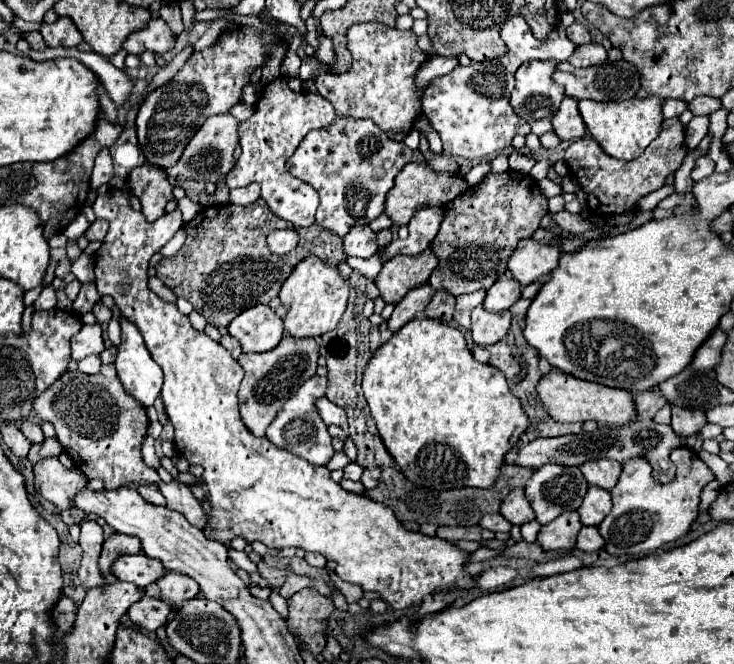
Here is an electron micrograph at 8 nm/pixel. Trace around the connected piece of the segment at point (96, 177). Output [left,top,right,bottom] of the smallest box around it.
[90,148,114,190]

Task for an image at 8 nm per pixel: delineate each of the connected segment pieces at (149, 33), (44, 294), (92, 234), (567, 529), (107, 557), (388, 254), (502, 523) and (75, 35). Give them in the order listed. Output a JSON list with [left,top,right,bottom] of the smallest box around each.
[[122,18,174,54],[34,286,56,310],[86,220,108,242],[538,512,582,552],[100,532,142,576],[382,206,442,262],[480,514,512,532],[40,18,82,48]]

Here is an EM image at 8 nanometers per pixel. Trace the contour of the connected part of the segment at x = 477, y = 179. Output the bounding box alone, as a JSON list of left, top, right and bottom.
[465,162,490,187]

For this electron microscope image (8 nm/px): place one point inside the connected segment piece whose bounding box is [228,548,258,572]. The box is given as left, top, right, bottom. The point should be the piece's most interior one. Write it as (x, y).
(241, 559)

